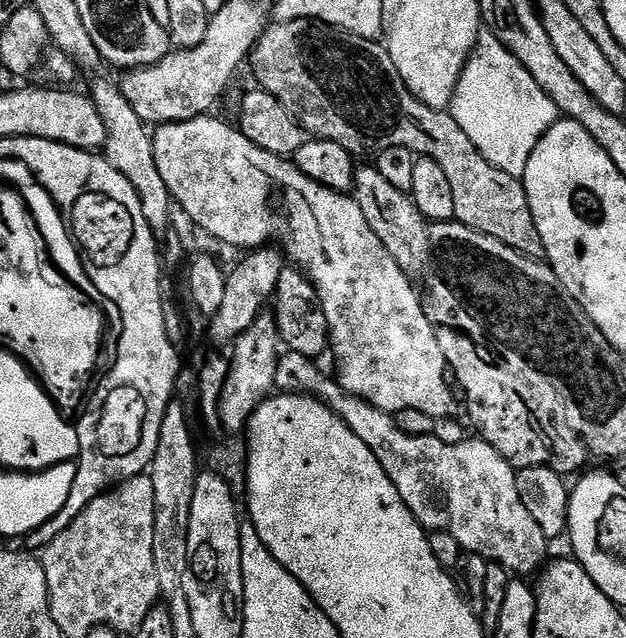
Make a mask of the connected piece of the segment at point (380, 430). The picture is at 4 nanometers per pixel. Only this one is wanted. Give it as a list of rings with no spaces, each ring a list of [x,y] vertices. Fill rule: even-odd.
[[[284,352],[279,358],[275,376],[276,386],[284,393],[305,393],[308,397],[318,397],[319,400],[324,401],[347,424],[349,431],[353,431],[353,435],[357,435],[357,439],[361,439],[361,443],[365,443],[365,447],[369,447],[373,455],[377,455],[377,463],[385,467],[401,499],[405,499],[409,511],[424,529],[428,531],[440,529],[453,535],[453,539],[457,539],[459,546],[467,553],[481,555],[488,563],[505,567],[515,575],[527,575],[523,573],[531,573],[536,568],[535,573],[548,560],[549,539],[541,531],[541,527],[537,527],[529,511],[525,511],[525,503],[521,503],[521,495],[517,495],[515,466],[507,462],[488,441],[466,439],[456,446],[450,446],[441,443],[435,436],[405,435],[405,431],[397,427],[392,414],[381,411],[365,399],[347,392],[334,376],[326,377],[315,365],[318,364],[305,355]]]

